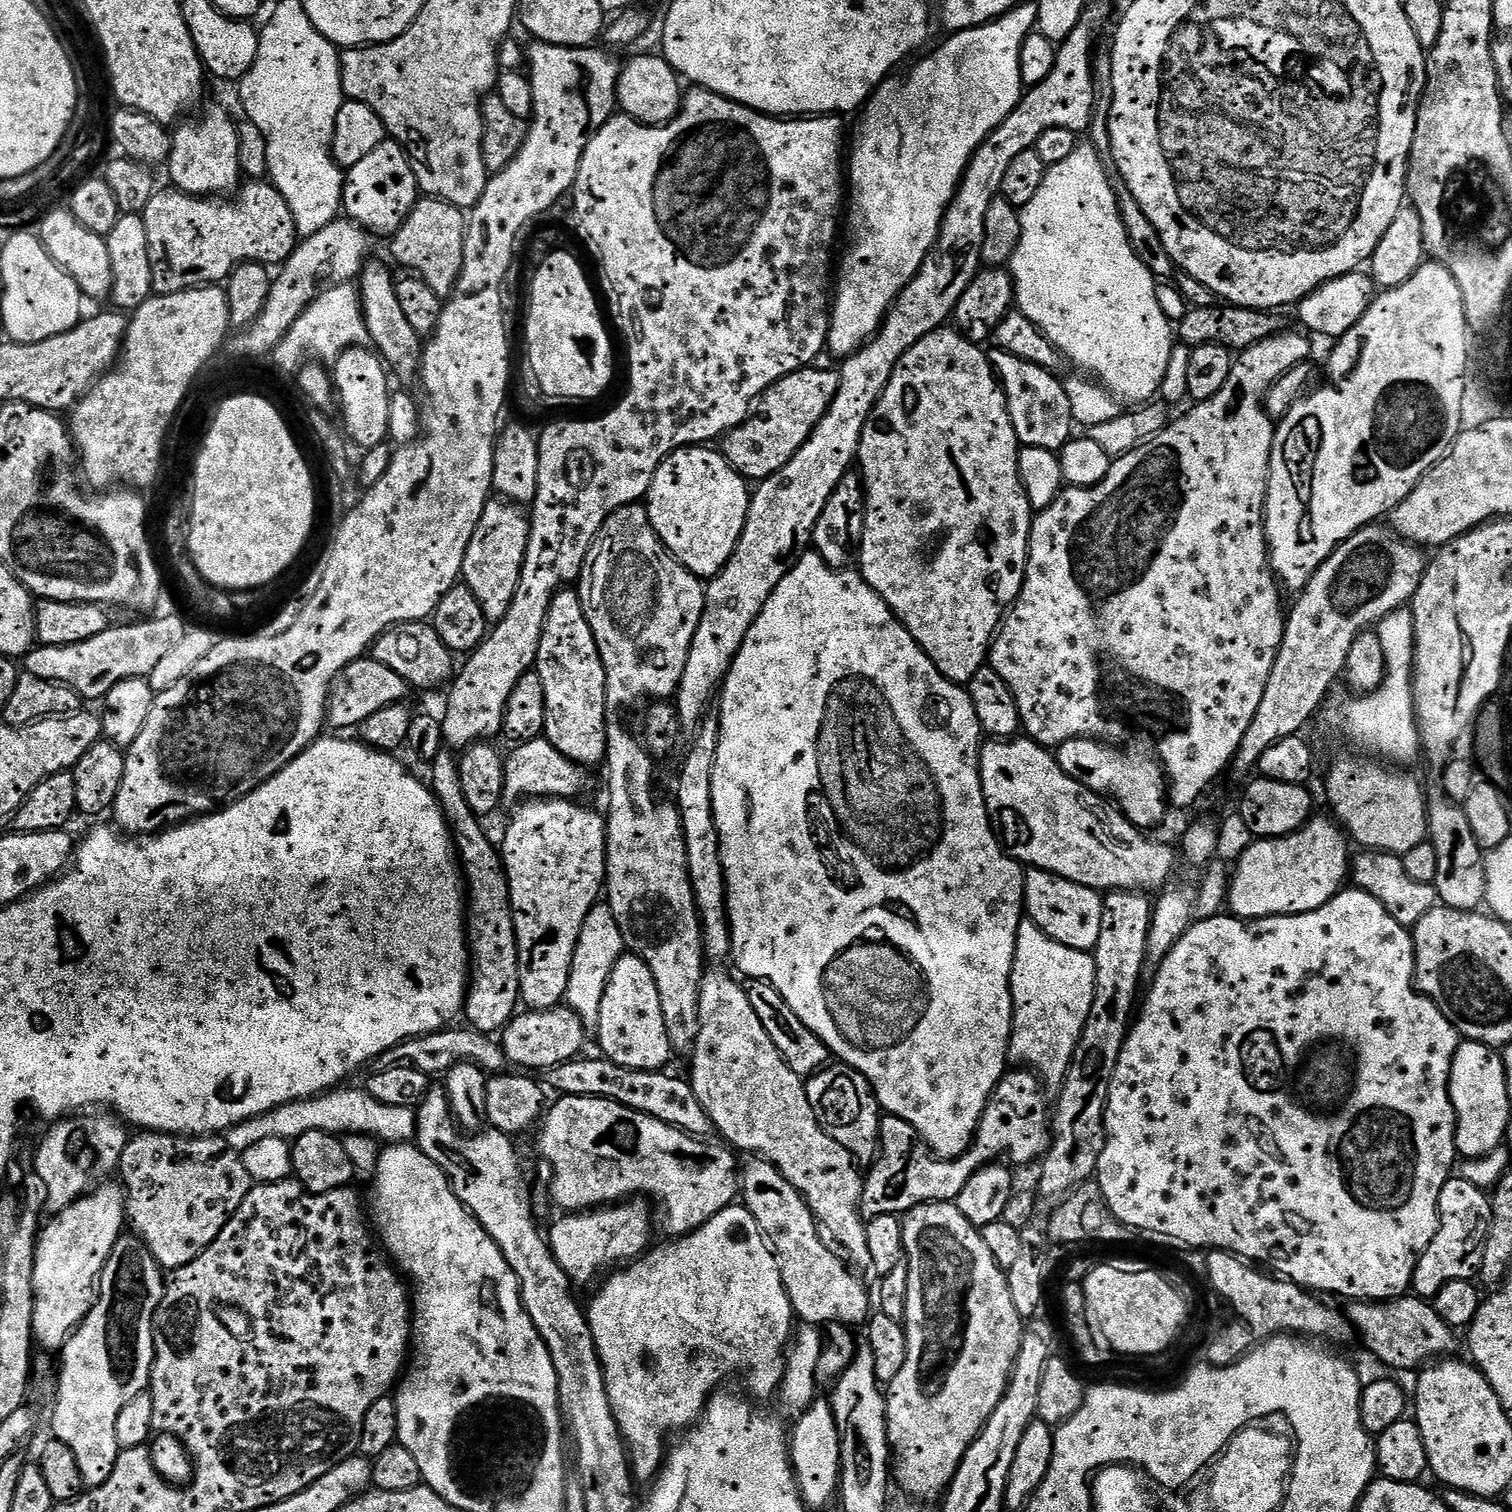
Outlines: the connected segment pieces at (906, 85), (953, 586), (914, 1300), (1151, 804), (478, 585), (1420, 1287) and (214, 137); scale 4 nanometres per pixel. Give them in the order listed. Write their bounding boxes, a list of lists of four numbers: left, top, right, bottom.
[[827,2,1036,358],[858,326,1034,686],[886,1203,1025,1502],[1055,736,1170,830],[462,498,531,626],[1412,1178,1492,1298],[166,104,242,198]]

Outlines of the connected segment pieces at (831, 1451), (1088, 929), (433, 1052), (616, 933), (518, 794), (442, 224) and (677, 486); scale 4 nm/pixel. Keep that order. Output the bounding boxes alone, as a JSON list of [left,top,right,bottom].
[[790,1403,840,1509],[1024,868,1104,953],[374,1026,506,1078],[566,902,625,1030],[504,738,589,806],[390,198,468,298],[646,446,750,578]]

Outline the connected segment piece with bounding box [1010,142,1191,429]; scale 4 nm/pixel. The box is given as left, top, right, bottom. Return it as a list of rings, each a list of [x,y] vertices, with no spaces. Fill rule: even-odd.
[[[1080,142],[1077,143],[1076,149],[1074,150],[1074,154],[1070,154],[1070,158],[1065,158],[1064,161],[1058,162],[1057,164],[1049,164],[1048,165],[1048,172],[1042,178],[1042,187],[1037,190],[1034,194],[1034,198],[1030,198],[1030,202],[1026,202],[1026,206],[1022,209],[1019,209],[1020,213],[1020,221],[1022,222],[1022,238],[1018,242],[1018,250],[1014,250],[1014,254],[1012,255],[1010,261],[1010,271],[1012,274],[1012,281],[1016,283],[1016,303],[1015,307],[1018,309],[1019,312],[1022,314],[1026,314],[1026,318],[1030,318],[1030,322],[1034,322],[1034,326],[1038,326],[1042,330],[1042,334],[1046,338],[1050,338],[1050,342],[1054,345],[1054,347],[1064,355],[1065,361],[1071,362],[1072,360],[1074,363],[1077,364],[1080,368],[1085,368],[1088,372],[1093,372],[1093,374],[1098,377],[1100,382],[1101,388],[1099,388],[1096,384],[1087,384],[1084,380],[1068,380],[1066,387],[1068,389],[1068,397],[1070,398],[1070,410],[1072,411],[1072,419],[1075,421],[1077,425],[1084,424],[1083,427],[1085,429],[1090,429],[1094,426],[1098,426],[1099,423],[1110,422],[1110,420],[1114,420],[1114,418],[1118,417],[1126,407],[1129,406],[1140,406],[1146,403],[1149,403],[1157,394],[1155,394],[1160,388],[1159,397],[1165,401],[1170,406],[1175,406],[1175,404],[1180,403],[1183,399],[1186,400],[1188,396],[1188,387],[1186,386],[1186,371],[1187,367],[1189,366],[1189,354],[1191,349],[1185,347],[1184,345],[1178,344],[1176,345],[1176,340],[1174,337],[1174,328],[1172,322],[1168,320],[1165,314],[1161,311],[1161,306],[1158,304],[1157,298],[1157,279],[1151,275],[1149,276],[1148,280],[1144,280],[1144,272],[1148,268],[1140,261],[1138,258],[1138,254],[1134,254],[1134,250],[1130,246],[1130,242],[1128,241],[1128,235],[1126,234],[1126,226],[1122,222],[1122,214],[1120,213],[1120,197],[1118,195],[1117,189],[1112,189],[1112,180],[1108,177],[1108,168],[1109,165],[1106,163],[1104,165],[1104,160],[1100,156],[1101,153],[1097,151],[1095,147],[1091,143],[1088,142]]]

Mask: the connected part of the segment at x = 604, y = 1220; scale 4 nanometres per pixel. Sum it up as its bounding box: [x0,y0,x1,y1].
[546,1198,653,1285]

